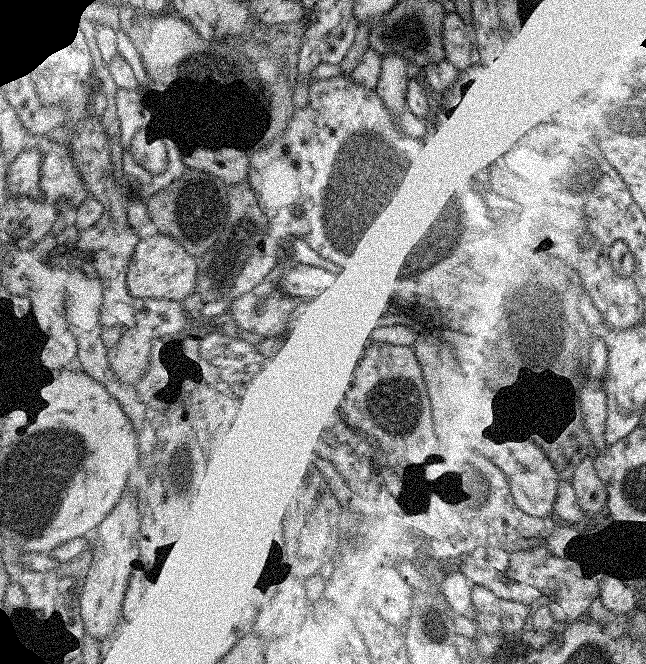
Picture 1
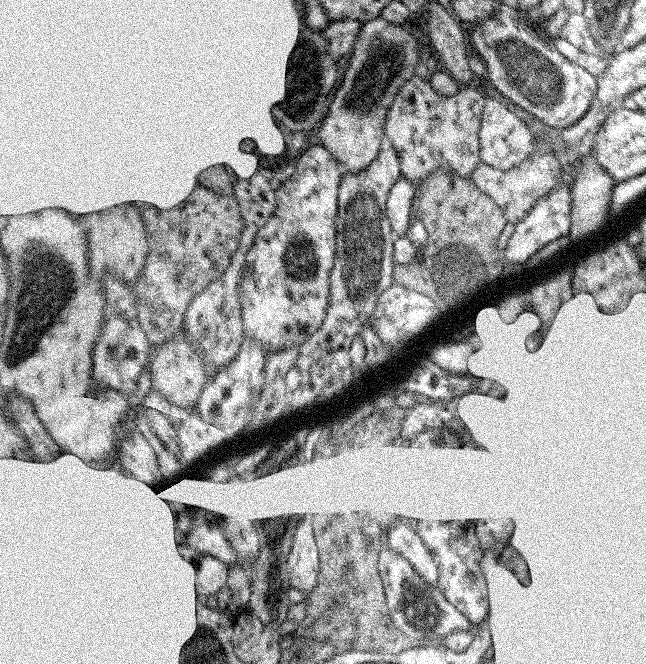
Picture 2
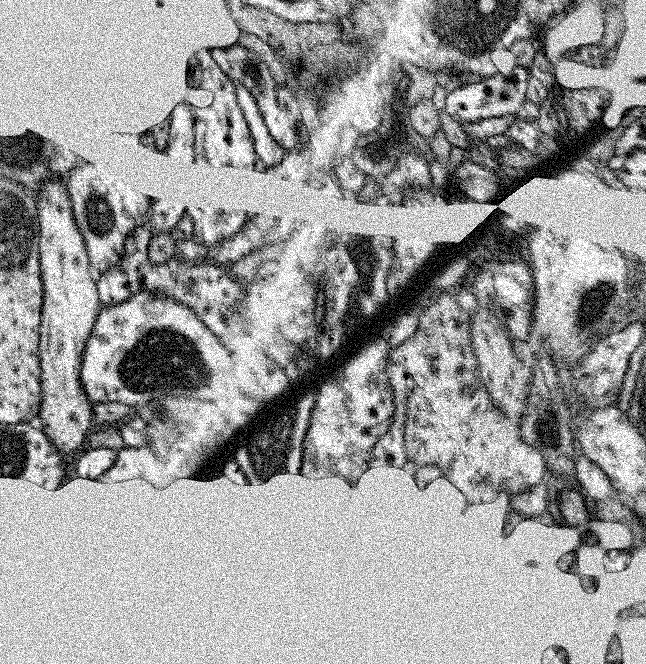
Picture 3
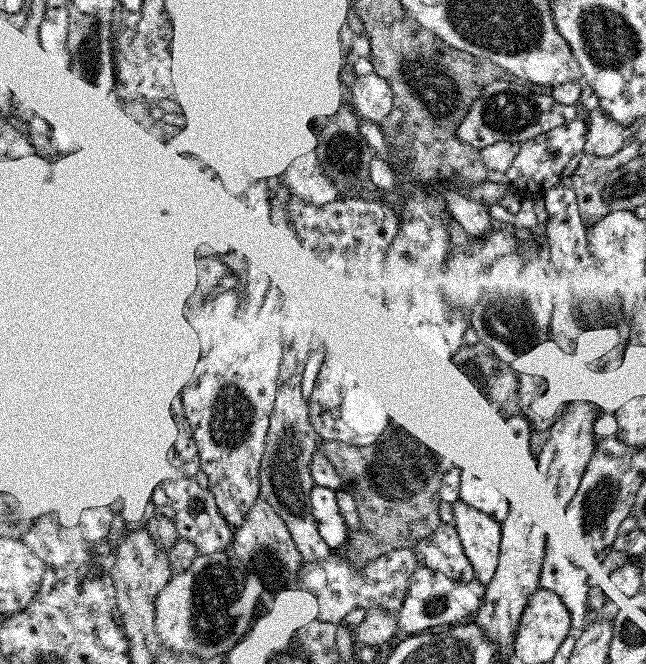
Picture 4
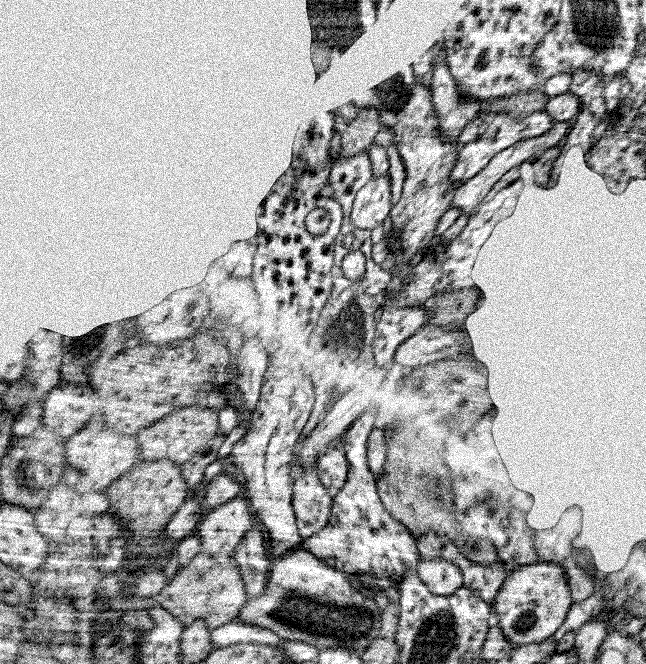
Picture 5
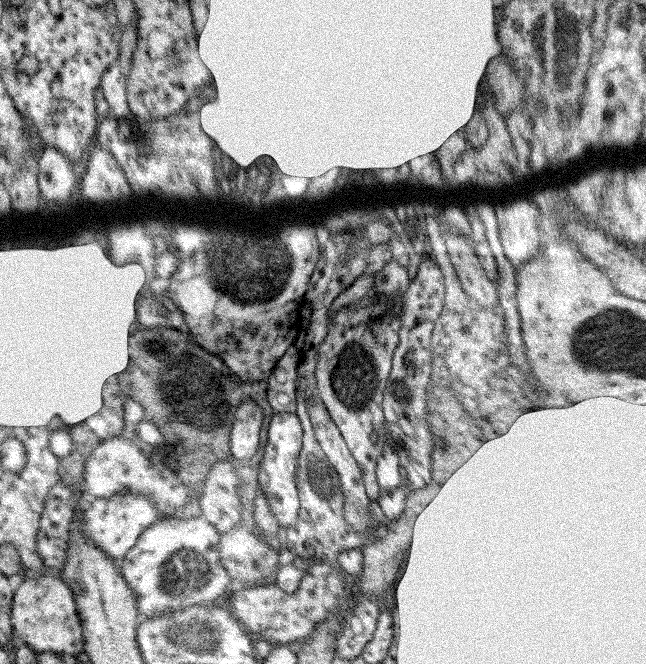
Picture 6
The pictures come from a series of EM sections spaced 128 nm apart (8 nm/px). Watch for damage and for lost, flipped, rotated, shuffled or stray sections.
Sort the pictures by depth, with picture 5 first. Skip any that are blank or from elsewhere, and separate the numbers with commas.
5, 3, 2, 4, 6, 1

